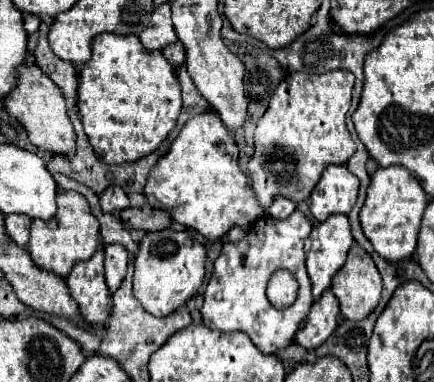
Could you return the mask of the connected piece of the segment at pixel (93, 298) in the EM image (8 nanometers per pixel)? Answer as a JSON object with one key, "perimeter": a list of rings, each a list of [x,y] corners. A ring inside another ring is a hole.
{"perimeter":[[[98,247],[90,261],[78,261],[66,277],[70,295],[80,307],[84,321],[104,325],[112,307],[106,277],[104,277],[104,249]]]}

